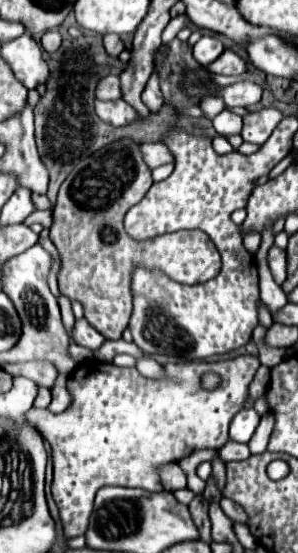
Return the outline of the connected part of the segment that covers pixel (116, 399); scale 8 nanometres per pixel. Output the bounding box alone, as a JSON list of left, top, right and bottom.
[27,355,259,537]

